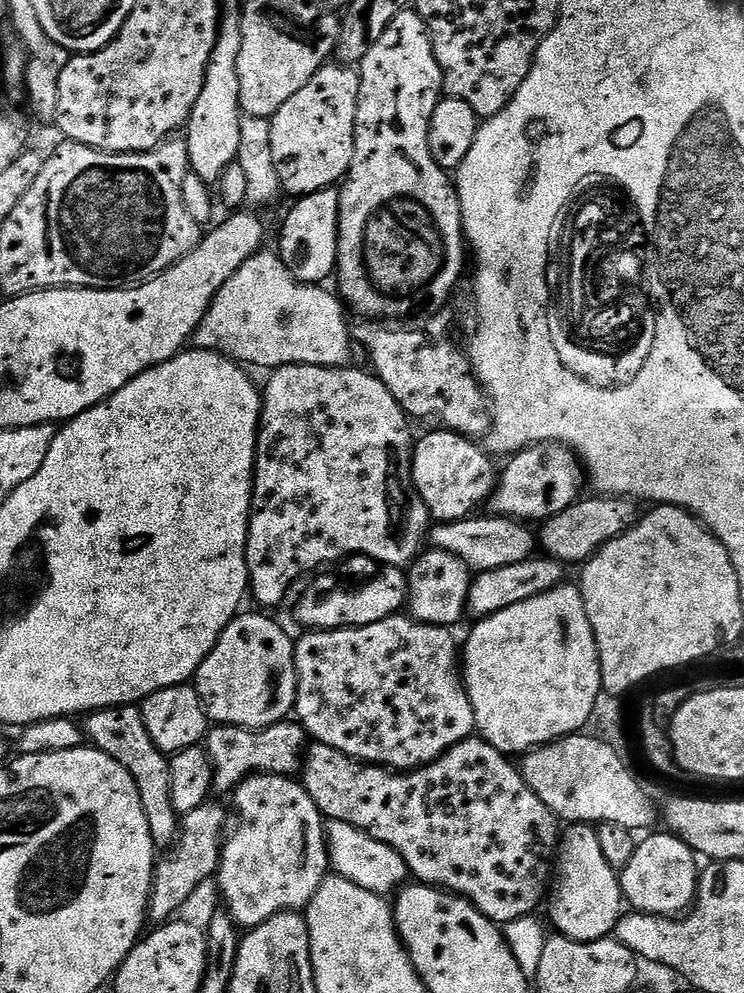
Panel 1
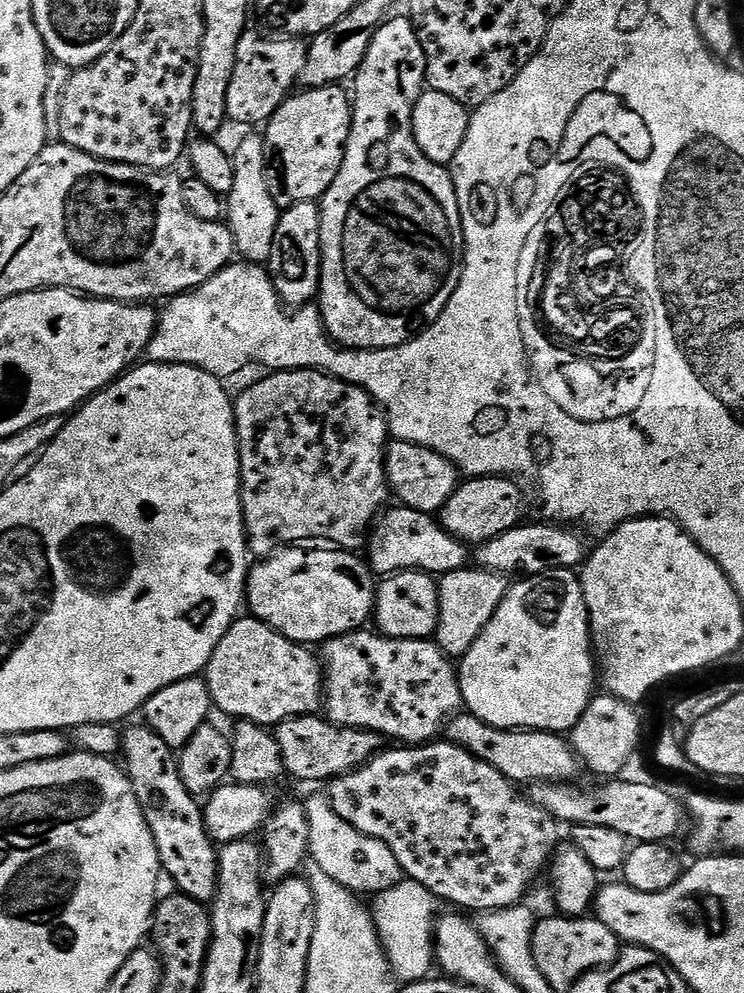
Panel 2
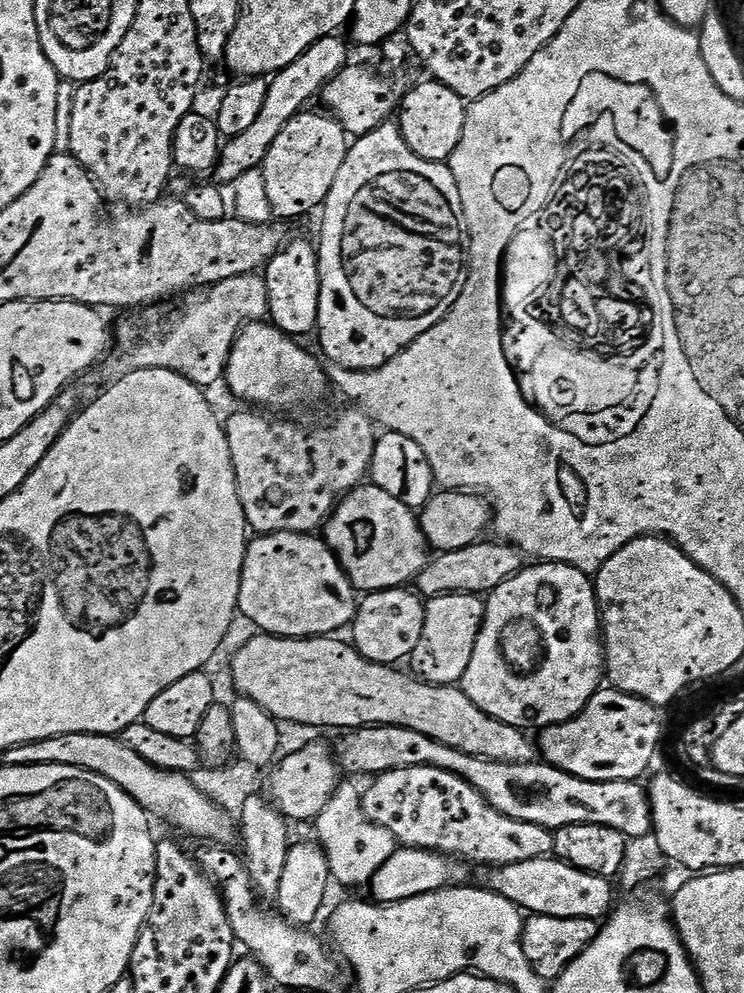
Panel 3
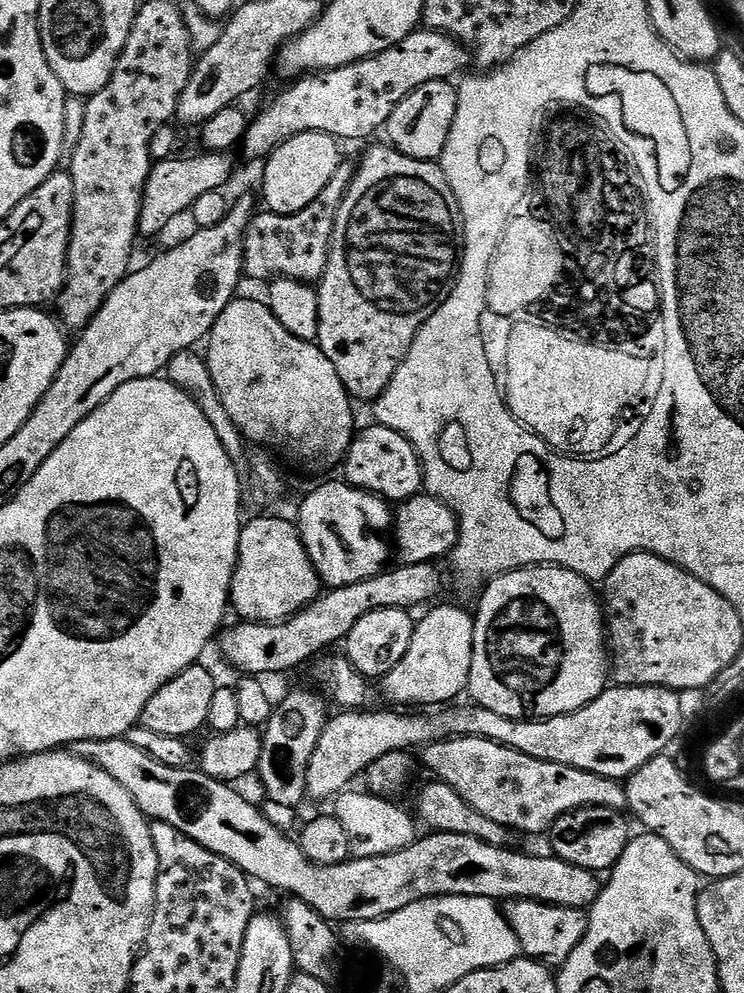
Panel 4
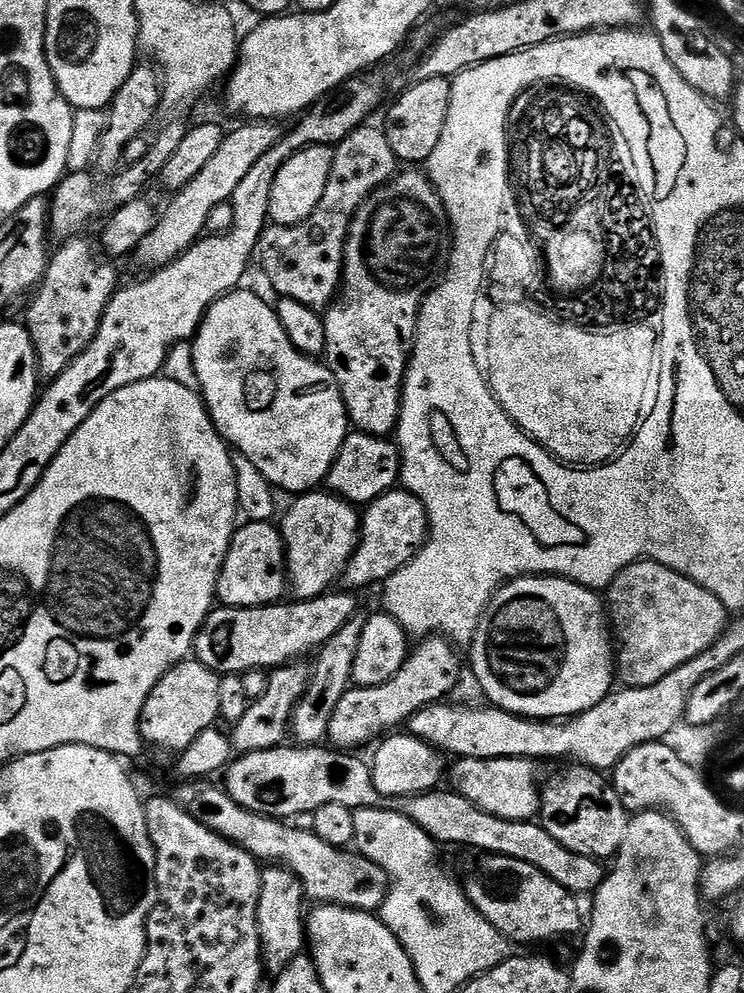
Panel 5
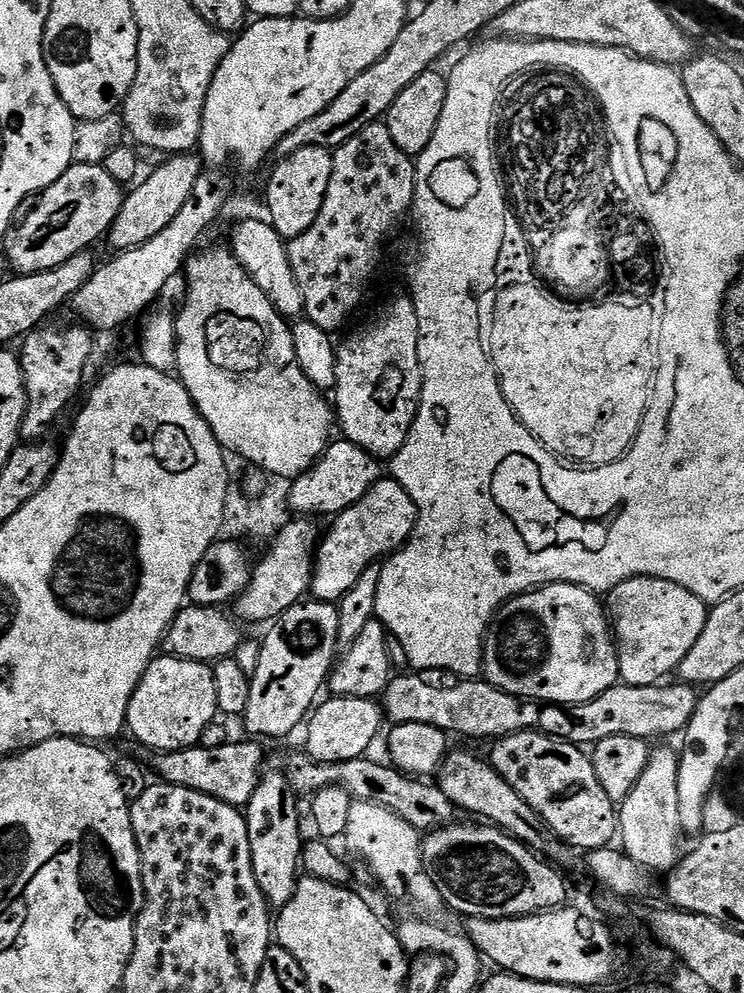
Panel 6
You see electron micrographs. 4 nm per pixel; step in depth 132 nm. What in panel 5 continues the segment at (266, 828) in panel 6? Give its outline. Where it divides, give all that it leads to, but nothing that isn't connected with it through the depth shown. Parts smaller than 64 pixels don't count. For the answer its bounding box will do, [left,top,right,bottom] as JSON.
[258,866,306,973]

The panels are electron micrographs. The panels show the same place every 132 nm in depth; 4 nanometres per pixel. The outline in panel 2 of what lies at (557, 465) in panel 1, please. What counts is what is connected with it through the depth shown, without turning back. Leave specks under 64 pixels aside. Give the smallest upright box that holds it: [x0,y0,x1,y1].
[440,476,524,546]

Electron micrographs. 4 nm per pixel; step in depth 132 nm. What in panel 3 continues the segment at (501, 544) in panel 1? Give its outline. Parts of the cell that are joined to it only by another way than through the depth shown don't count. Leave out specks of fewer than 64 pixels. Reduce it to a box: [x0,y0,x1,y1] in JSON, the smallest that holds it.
[322,482,430,594]

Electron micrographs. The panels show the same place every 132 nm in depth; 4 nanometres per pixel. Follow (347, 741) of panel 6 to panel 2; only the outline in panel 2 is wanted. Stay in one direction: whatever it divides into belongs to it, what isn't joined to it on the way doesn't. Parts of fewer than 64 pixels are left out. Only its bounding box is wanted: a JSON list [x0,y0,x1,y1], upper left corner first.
[434,566,510,658]

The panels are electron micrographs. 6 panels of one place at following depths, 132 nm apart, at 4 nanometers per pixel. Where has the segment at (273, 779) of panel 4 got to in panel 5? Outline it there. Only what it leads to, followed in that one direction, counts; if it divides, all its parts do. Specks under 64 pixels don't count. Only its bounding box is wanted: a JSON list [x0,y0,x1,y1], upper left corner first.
[290,610,368,746]

